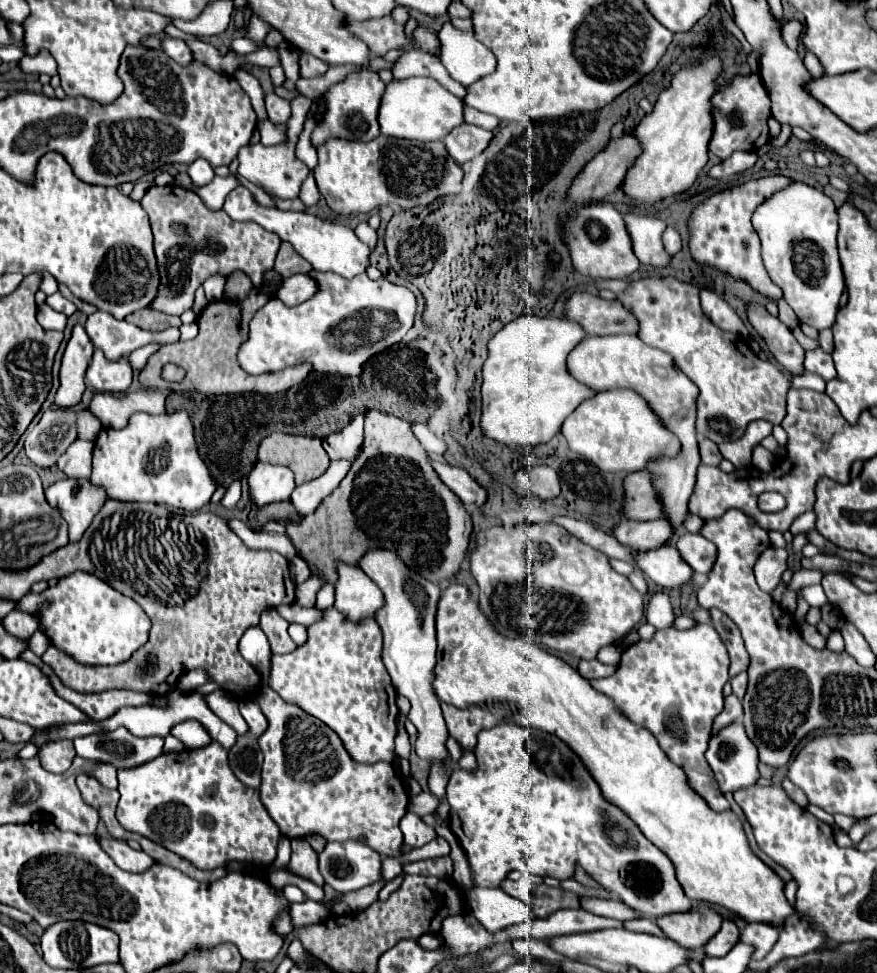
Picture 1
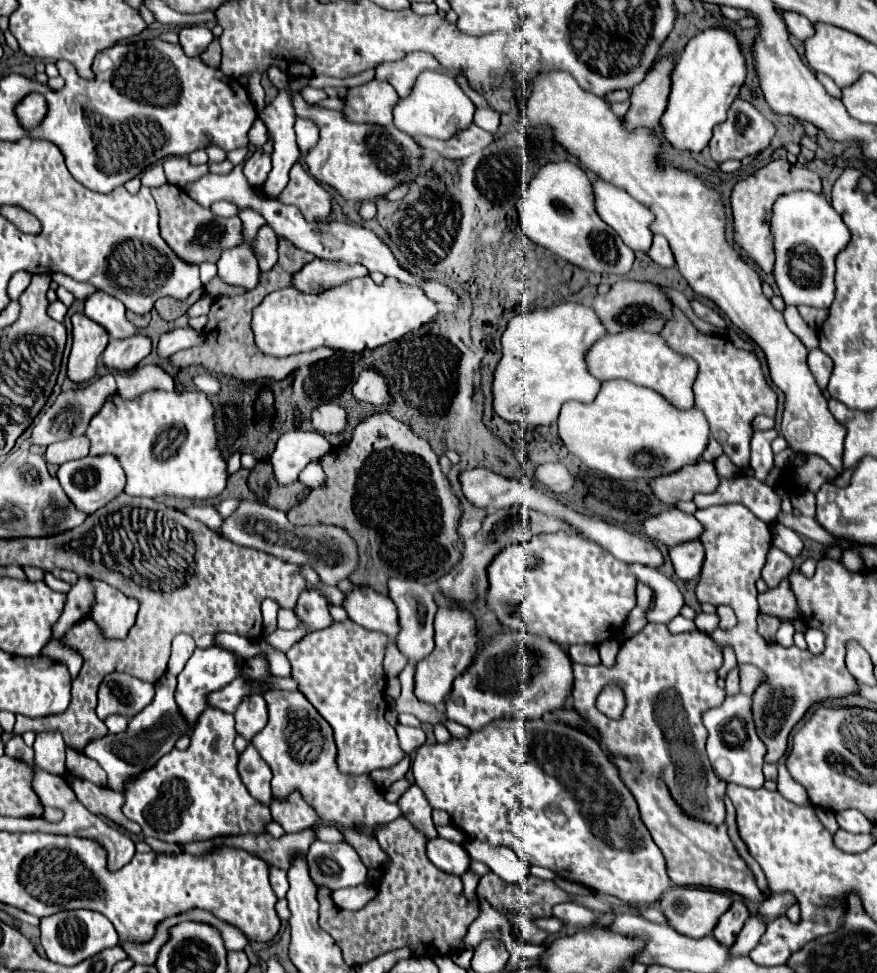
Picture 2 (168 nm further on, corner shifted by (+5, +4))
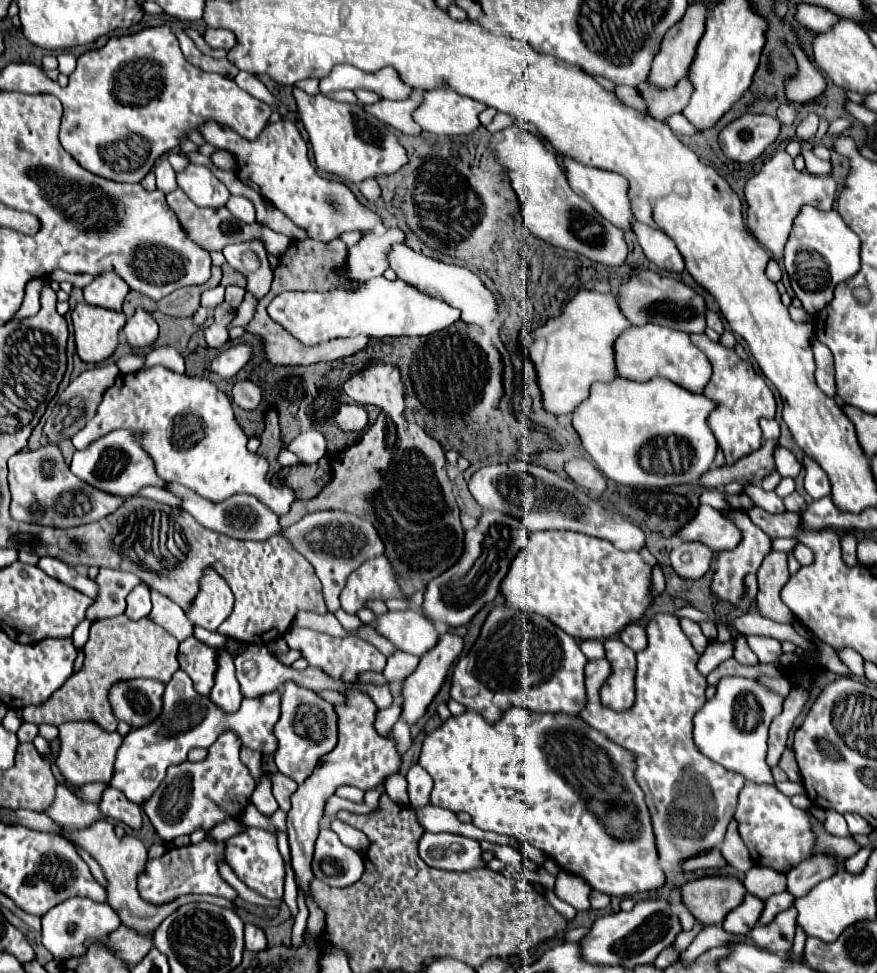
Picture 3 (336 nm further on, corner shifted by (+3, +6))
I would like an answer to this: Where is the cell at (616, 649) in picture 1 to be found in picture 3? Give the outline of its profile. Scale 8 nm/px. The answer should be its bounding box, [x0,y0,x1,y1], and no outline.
[600,636,636,710]

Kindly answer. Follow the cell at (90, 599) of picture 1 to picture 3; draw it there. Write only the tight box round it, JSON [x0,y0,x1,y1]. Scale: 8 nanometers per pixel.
[126,586,152,620]

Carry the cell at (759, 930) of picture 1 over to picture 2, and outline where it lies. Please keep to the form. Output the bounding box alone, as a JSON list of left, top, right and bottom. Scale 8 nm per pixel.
[758,892,796,924]

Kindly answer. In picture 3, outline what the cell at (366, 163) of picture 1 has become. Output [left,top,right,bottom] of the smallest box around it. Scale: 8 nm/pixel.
[294,88,406,184]

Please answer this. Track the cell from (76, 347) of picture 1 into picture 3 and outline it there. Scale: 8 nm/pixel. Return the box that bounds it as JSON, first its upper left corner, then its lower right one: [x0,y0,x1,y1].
[72,302,126,364]

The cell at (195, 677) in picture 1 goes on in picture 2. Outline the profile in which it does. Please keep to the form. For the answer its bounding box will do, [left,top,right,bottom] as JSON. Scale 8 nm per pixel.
[174,646,240,730]

